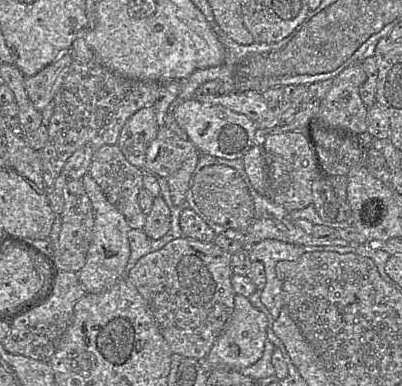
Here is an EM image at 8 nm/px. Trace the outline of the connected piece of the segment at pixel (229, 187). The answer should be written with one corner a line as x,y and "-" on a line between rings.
201,154
187,191
188,207
194,210
216,235
240,241
243,250
248,252
252,245
266,239
303,246
349,245
349,242
341,238
317,239
296,226
294,221
297,219
308,220
314,225
327,226
328,223
320,218
313,203
304,209
287,212
269,197
258,193
248,179
242,158
230,160

